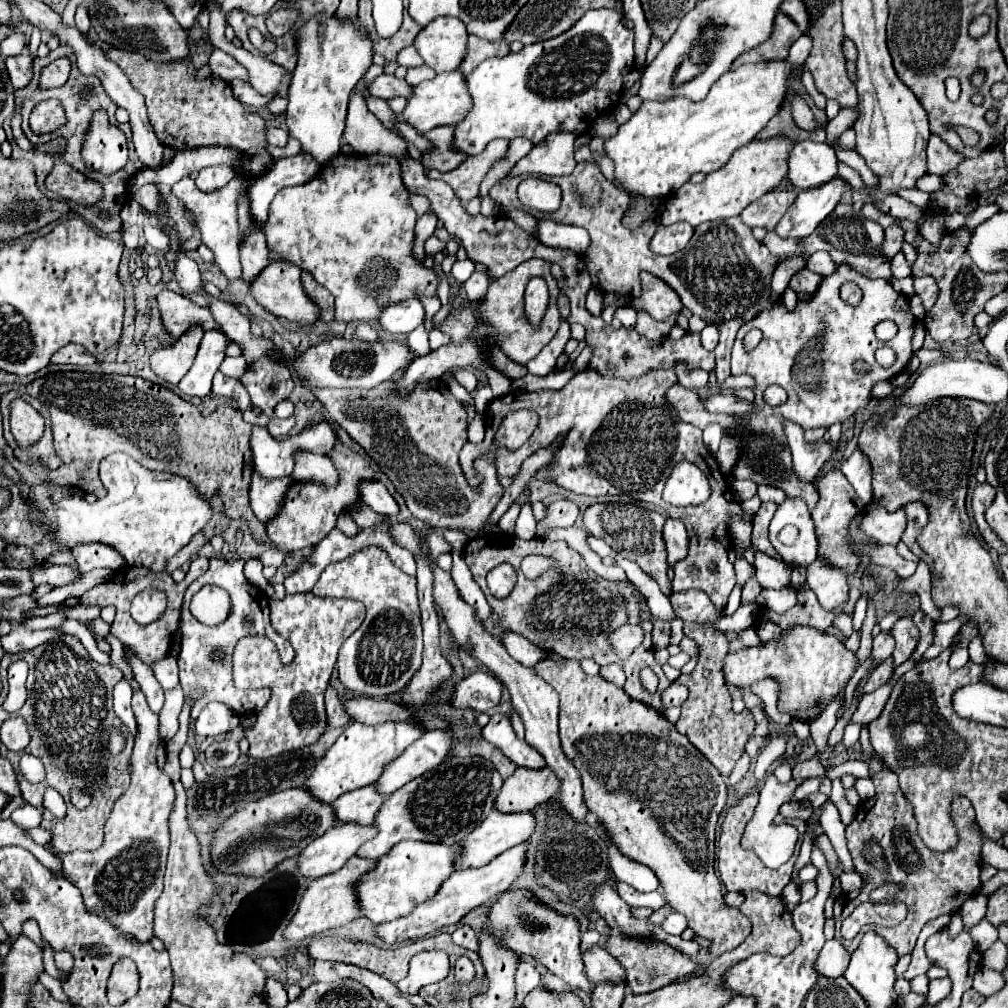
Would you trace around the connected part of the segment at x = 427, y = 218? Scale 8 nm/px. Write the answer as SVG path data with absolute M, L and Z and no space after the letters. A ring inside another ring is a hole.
M428 212L428 214L420 216L418 222L416 222L416 228L414 228L414 232L416 232L416 236L414 236L414 258L418 258L418 262L424 262L426 260L424 242L426 242L428 236L434 234L436 222L438 221L439 219L436 218L434 212Z

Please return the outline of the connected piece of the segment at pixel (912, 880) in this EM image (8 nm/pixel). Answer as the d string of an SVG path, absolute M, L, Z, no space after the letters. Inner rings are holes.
M884 768L872 774L872 782L876 786L876 796L858 806L856 820L846 828L846 840L858 874L876 872L876 886L902 884L902 894L898 898L908 906L908 918L894 928L876 926L874 932L880 934L886 940L886 944L896 950L898 956L904 956L914 950L916 938L926 922L938 918L940 914L956 912L964 904L964 900L974 896L974 892L978 890L978 888L958 888L958 886L980 886L982 834L980 830L971 828L972 825L977 824L971 802L966 797L956 797L952 802L952 820L958 832L958 846L943 854L932 852L930 848L924 846L922 838L918 836L914 810L910 808L910 802L906 802L900 790L898 776L892 770ZM870 842L882 846L886 858L886 870L872 868L866 862L864 846Z

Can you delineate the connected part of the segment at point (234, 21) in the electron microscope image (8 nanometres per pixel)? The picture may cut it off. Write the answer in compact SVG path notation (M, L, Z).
M234 10L234 12L230 12L228 14L228 24L234 28L234 32L236 32L236 36L242 40L242 44L244 44L244 48L248 50L248 52L256 52L254 50L254 46L250 44L250 40L248 40L248 26L246 26L246 14L242 14L242 12L238 12L238 10Z

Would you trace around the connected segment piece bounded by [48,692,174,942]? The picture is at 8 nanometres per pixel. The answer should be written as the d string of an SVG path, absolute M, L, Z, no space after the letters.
M134 692L132 696L132 710L138 722L138 734L134 752L130 758L130 776L132 782L128 790L114 802L114 808L110 812L110 818L104 826L104 842L98 850L92 852L58 852L56 848L48 846L48 850L62 862L62 872L68 882L72 882L82 898L86 912L96 914L112 922L120 932L134 936L138 942L148 942L152 938L152 918L154 918L154 902L162 894L162 882L164 882L164 870L166 870L166 856L170 848L170 834L168 834L168 816L174 806L174 788L168 774L164 774L164 762L166 762L166 748L164 742L158 736L158 714L154 714L148 708L146 696L142 692Z

